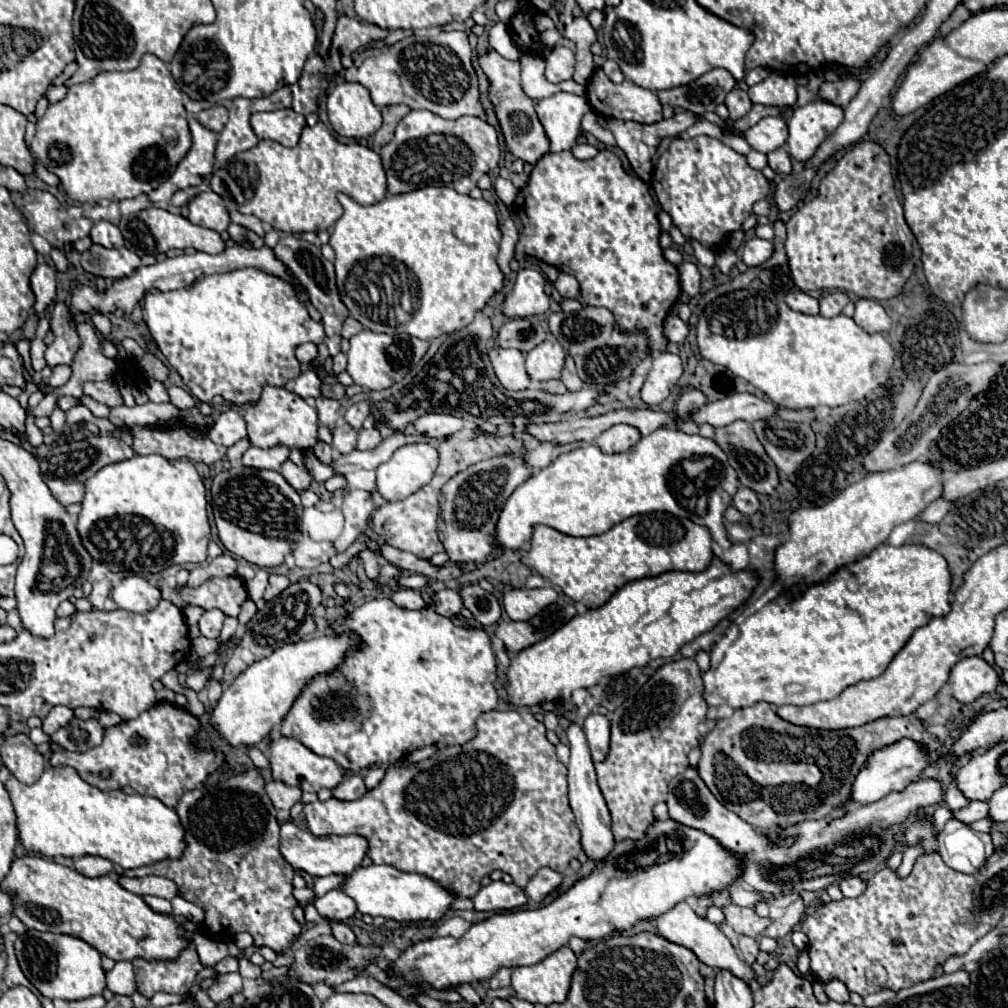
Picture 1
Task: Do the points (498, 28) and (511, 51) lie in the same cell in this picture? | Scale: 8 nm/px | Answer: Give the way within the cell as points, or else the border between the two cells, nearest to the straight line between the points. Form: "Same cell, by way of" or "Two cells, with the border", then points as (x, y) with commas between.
Same cell, by way of (498, 42)

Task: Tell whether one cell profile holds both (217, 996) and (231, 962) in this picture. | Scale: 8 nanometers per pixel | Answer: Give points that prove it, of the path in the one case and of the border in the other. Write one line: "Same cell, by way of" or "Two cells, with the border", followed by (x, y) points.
Two cells, with the border (216, 972), (225, 974), (235, 973), (239, 971)

